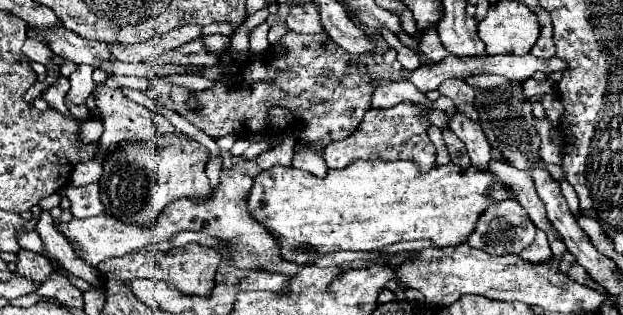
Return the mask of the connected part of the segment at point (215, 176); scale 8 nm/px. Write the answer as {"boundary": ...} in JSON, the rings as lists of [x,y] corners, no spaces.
{"boundary":[[[211,155],[209,163],[207,163],[207,177],[211,181],[211,187],[215,187],[217,183],[221,183],[221,177],[219,177],[221,175],[221,165],[223,165],[223,159]]]}

